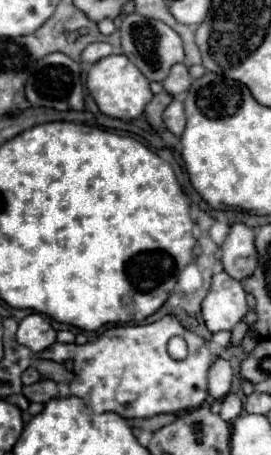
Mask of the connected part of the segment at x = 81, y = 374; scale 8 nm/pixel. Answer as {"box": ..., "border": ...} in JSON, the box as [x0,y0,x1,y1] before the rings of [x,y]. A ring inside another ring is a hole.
{"box":[36,316,216,418],"border":[[[164,316],[152,324],[116,326],[90,344],[60,344],[42,350],[36,358],[55,362],[74,360],[74,382],[70,394],[80,396],[90,412],[116,412],[124,418],[150,418],[162,412],[182,412],[202,406],[208,396],[208,368],[216,360],[208,344],[186,330],[174,316]],[[182,336],[188,344],[188,358],[178,362],[168,354],[168,340]]]}

